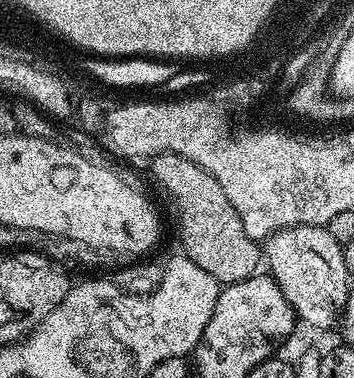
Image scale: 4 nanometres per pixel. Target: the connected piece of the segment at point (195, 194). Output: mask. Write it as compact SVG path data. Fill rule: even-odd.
M157 154L149 159L148 166L155 187L170 197L174 218L178 221L178 238L182 241L181 253L190 258L192 264L200 264L200 268L220 284L251 277L260 266L259 243L244 232L240 216L236 216L232 204L228 204L224 196L224 188L216 184L212 175L180 155Z

